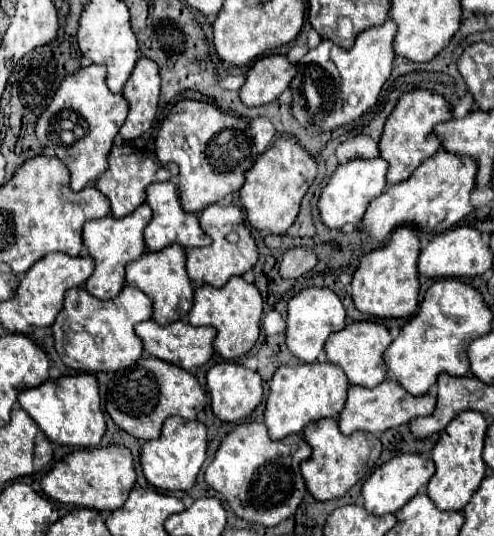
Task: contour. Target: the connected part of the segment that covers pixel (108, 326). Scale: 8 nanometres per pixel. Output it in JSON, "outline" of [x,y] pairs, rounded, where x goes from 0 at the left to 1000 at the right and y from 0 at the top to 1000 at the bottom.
{"outline":[[[253,532],[245,547],[221,562],[180,550],[168,535],[148,535],[132,547],[132,565],[119,584],[132,636],[111,636],[111,651],[123,674],[152,692],[241,692],[269,681],[289,662],[289,644],[269,606],[298,595],[306,595],[306,558],[277,535]]]}

